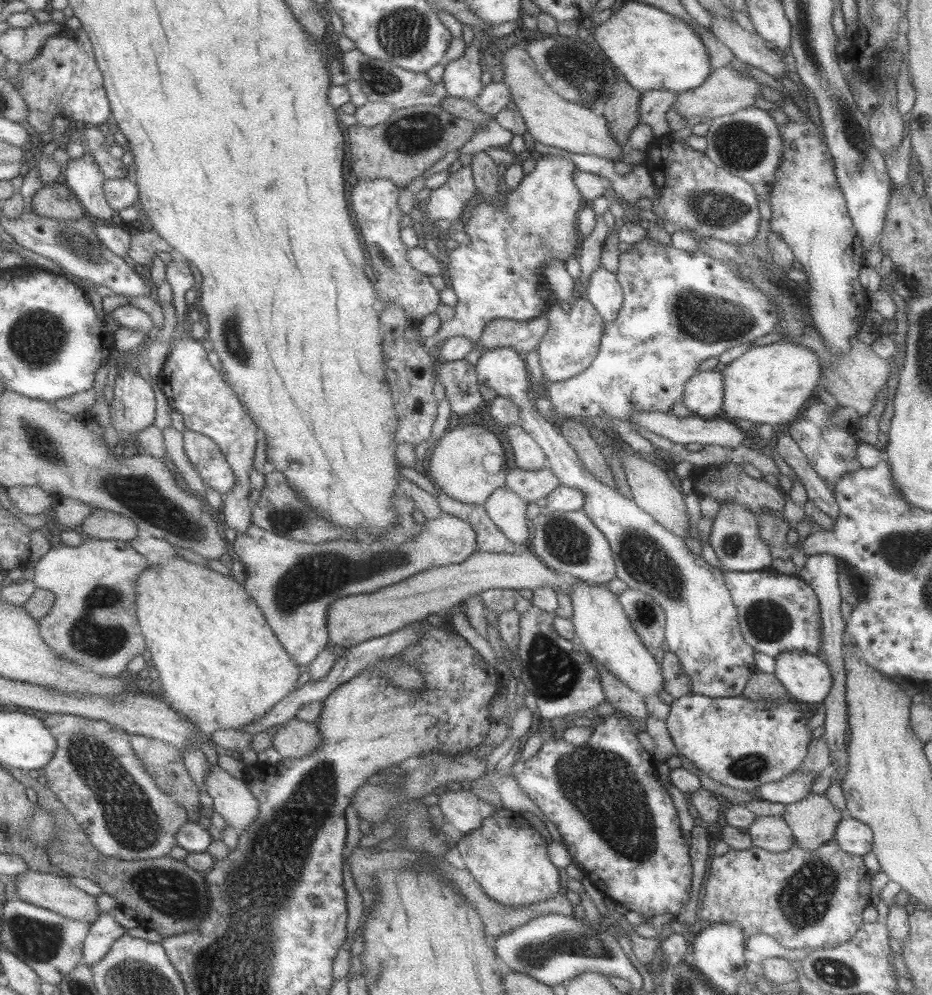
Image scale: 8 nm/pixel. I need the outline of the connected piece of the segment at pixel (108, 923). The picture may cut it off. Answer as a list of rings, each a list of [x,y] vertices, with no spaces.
[[[103,913],[98,916],[98,920],[91,925],[91,930],[84,946],[85,964],[91,968],[102,961],[111,947],[125,935],[125,928],[117,922],[113,914]]]

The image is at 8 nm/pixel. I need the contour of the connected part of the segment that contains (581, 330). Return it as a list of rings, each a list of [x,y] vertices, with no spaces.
[[[577,298],[570,312],[555,303],[547,312],[551,326],[539,345],[540,364],[544,379],[552,383],[569,380],[581,374],[598,355],[605,323],[595,307],[585,298]]]

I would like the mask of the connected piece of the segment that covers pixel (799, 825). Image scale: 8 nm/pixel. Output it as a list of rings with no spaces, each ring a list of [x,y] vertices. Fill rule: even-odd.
[[[813,793],[793,804],[786,804],[781,817],[791,830],[794,844],[803,850],[817,850],[822,844],[831,841],[839,820],[842,820],[839,811],[829,803],[825,795]]]

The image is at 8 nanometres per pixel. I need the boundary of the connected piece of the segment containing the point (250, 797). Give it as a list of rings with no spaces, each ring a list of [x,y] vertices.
[[[212,766],[206,778],[207,793],[213,798],[213,810],[243,834],[258,817],[259,801],[243,778],[231,776],[221,766]]]

